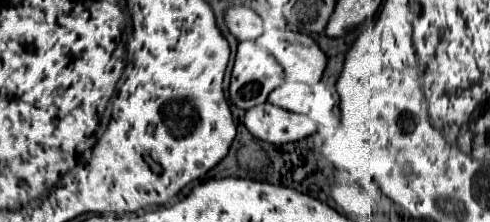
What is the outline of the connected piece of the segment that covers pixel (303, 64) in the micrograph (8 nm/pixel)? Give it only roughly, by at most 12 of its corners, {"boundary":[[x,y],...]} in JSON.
{"boundary":[[270,29],[256,39],[284,75],[318,83],[326,55],[306,33]]}

